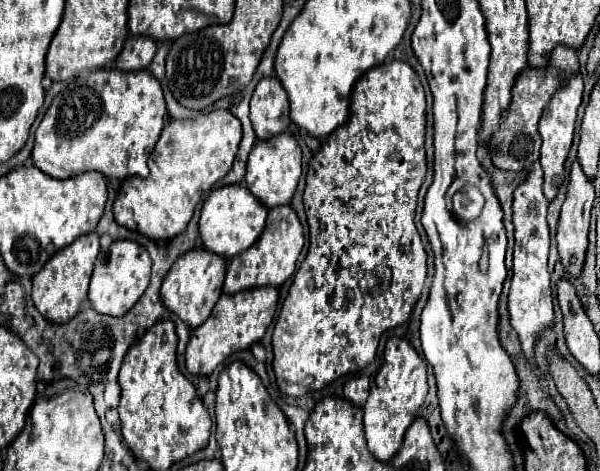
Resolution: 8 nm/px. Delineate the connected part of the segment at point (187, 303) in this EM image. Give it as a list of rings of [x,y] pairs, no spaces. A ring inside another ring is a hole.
[[[191,249],[175,261],[175,265],[169,269],[167,277],[161,285],[161,301],[163,305],[173,311],[187,327],[195,329],[207,321],[211,315],[217,299],[221,297],[223,289],[223,277],[225,277],[227,261],[225,257],[219,257],[215,253],[209,253],[207,249]]]

